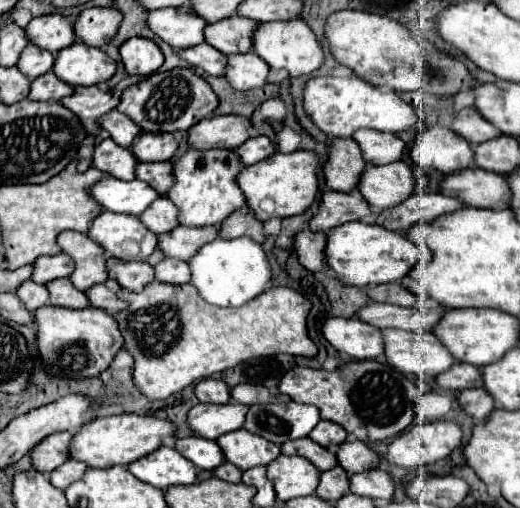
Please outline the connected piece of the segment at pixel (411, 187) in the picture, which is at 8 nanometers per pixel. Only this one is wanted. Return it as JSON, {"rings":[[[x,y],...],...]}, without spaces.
{"rings":[[[405,161],[381,167],[367,165],[361,175],[359,191],[369,205],[385,211],[403,203],[417,191],[417,175]]]}

